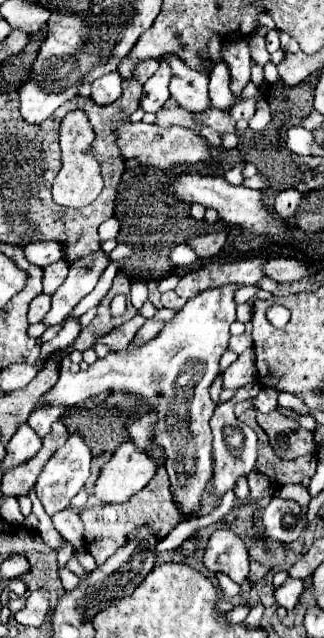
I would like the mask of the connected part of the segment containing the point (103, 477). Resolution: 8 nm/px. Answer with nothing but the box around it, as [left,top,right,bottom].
[94,440,158,504]

